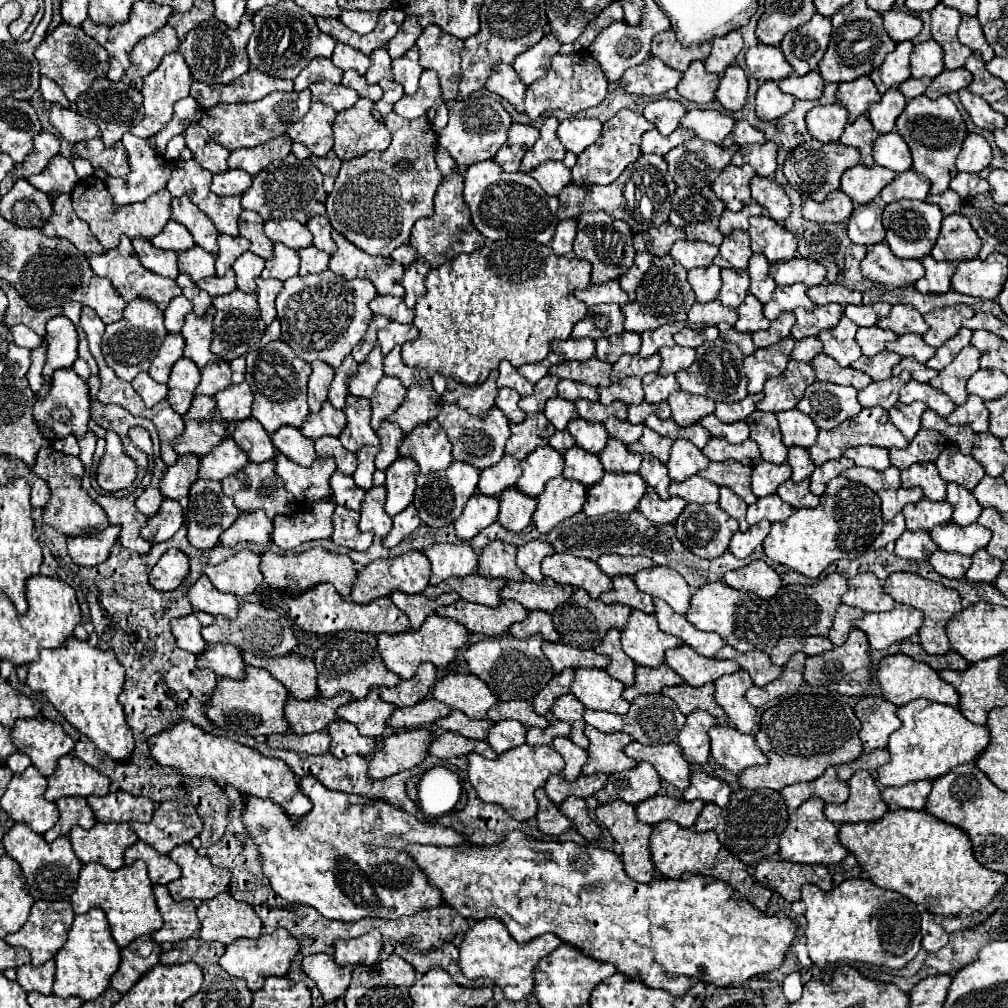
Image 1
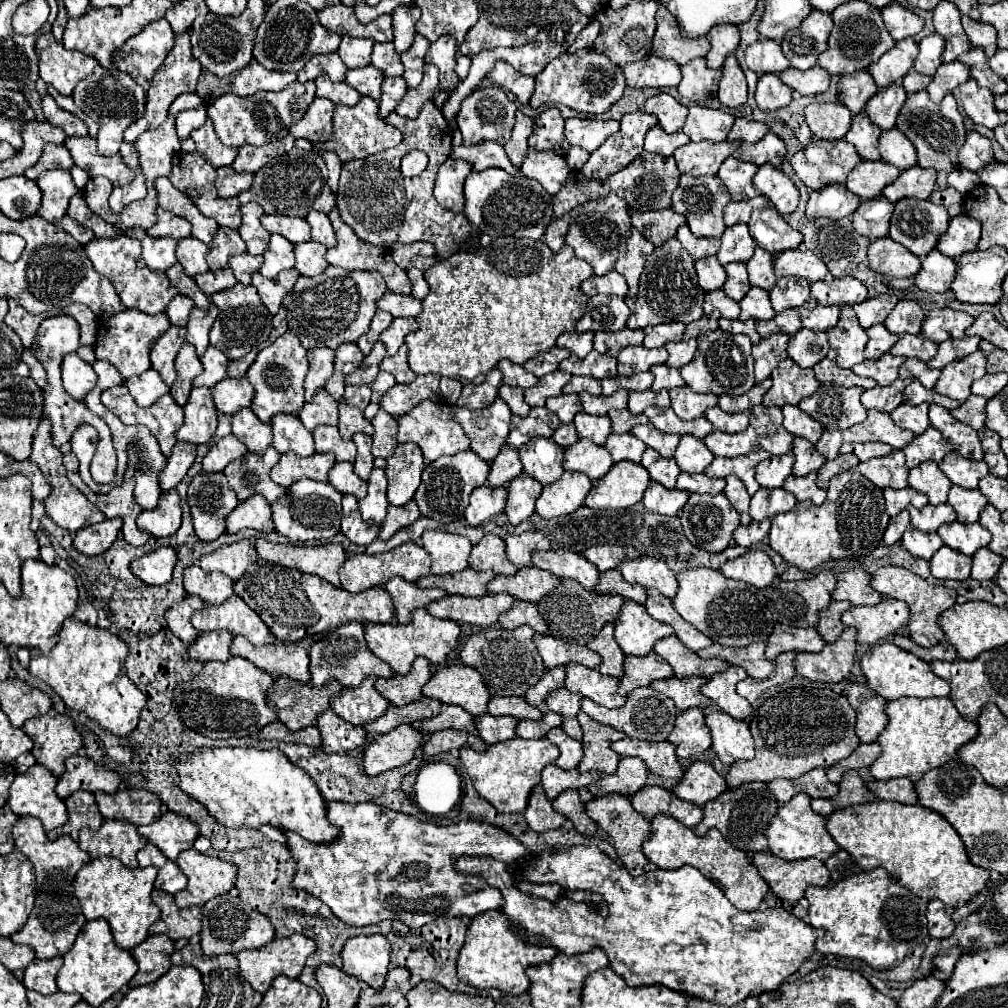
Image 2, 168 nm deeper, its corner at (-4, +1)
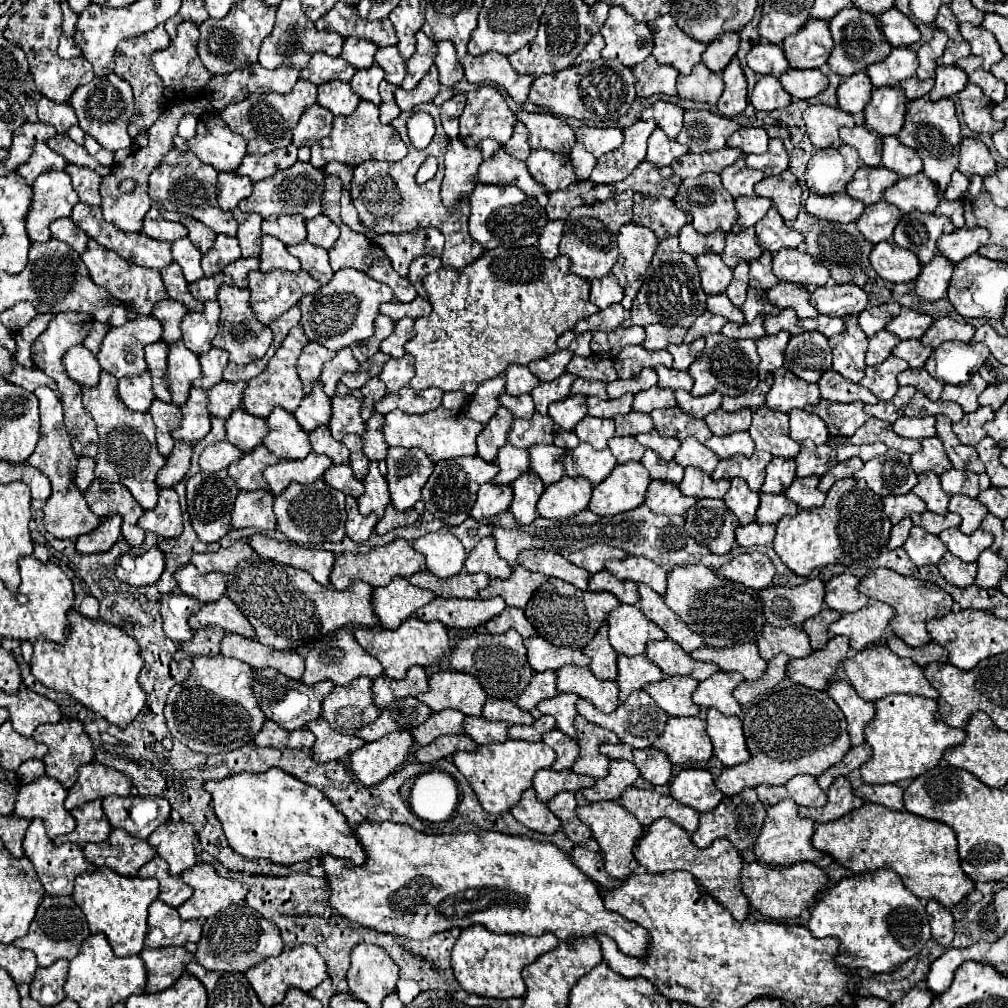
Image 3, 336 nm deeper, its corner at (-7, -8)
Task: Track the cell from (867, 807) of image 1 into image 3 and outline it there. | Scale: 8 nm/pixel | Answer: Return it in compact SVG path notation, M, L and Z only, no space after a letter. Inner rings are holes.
M839 776L833 786L829 788L827 792L829 796L829 802L823 806L823 808L817 808L817 810L811 810L811 816L815 822L831 822L835 818L841 818L843 814L863 806L865 802L861 798L857 798L853 794L853 788L851 788L851 782L843 776Z

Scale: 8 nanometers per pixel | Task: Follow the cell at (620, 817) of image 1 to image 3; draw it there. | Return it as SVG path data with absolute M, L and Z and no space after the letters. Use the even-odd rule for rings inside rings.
M595 802L595 804L585 804L577 808L577 816L581 818L583 824L587 824L593 832L593 838L599 842L601 852L605 856L605 870L609 876L613 878L627 878L635 872L635 868L639 866L635 856L633 856L633 848L637 844L637 840L643 836L643 826L639 824L639 820L635 816L631 816L621 804L617 802Z

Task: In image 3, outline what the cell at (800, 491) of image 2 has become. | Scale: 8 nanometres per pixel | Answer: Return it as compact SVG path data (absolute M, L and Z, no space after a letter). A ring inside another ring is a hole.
M807 476L807 478L797 478L791 488L787 488L785 496L795 502L799 508L817 508L823 506L825 494L817 488L819 476Z

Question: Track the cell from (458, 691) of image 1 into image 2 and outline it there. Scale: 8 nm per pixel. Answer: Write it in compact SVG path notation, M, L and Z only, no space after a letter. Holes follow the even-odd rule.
M448 665L438 669L422 687L426 697L438 699L446 705L460 705L470 715L484 715L490 693L474 667Z

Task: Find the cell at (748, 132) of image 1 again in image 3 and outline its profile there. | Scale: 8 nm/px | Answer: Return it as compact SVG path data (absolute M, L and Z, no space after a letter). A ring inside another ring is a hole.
M741 128L729 140L727 146L741 148L745 154L763 154L767 152L769 136L763 128Z

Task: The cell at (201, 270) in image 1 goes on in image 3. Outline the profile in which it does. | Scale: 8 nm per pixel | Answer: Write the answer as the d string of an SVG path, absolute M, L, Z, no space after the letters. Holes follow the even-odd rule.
M187 238L175 240L171 252L173 252L173 260L183 268L187 282L195 282L195 280L203 278L201 252L191 244L191 240L187 240Z

